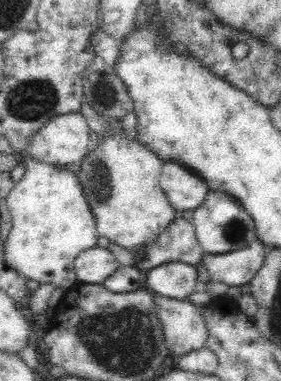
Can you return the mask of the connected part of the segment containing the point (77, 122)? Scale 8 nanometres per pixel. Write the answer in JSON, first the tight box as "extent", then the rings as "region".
{"extent":[19,112,91,166],"region":[[[83,112],[57,115],[49,119],[37,135],[29,137],[29,147],[19,154],[63,166],[79,163],[91,151],[89,131]]]}

